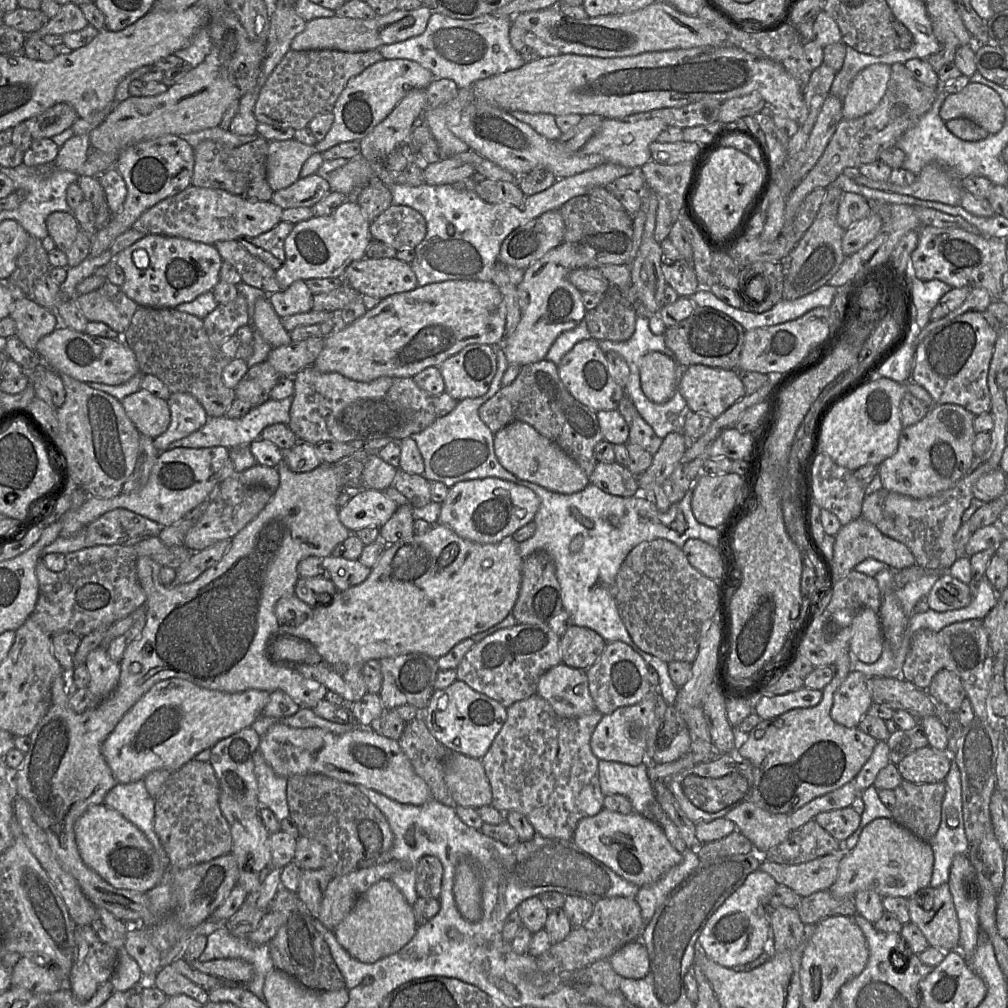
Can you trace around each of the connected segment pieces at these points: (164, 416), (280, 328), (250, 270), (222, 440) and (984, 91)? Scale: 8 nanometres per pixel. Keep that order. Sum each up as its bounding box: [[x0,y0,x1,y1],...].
[[119,389,171,438],[253,297,293,348],[214,240,283,295],[166,397,292,450],[939,82,1006,135]]

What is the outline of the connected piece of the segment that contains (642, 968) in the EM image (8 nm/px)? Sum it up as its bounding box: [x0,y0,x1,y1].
[609,940,649,979]

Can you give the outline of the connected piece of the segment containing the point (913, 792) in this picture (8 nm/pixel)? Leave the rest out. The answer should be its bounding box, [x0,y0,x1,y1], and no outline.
[892,780,944,843]

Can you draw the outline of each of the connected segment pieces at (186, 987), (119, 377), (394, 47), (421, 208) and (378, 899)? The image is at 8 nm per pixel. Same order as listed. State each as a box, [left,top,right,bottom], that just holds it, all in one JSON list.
[[152,964,209,1005],[35,327,140,386],[377,13,525,89],[388,162,632,286],[334,879,417,963]]

